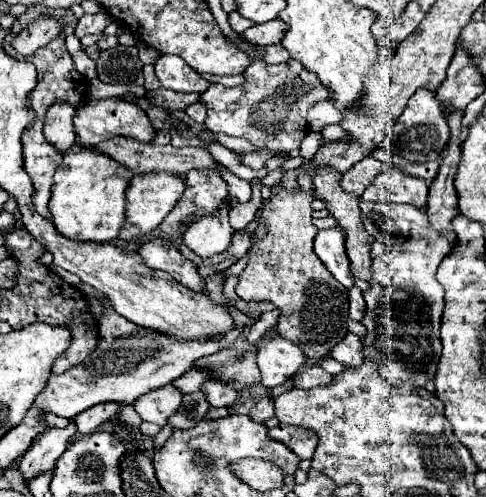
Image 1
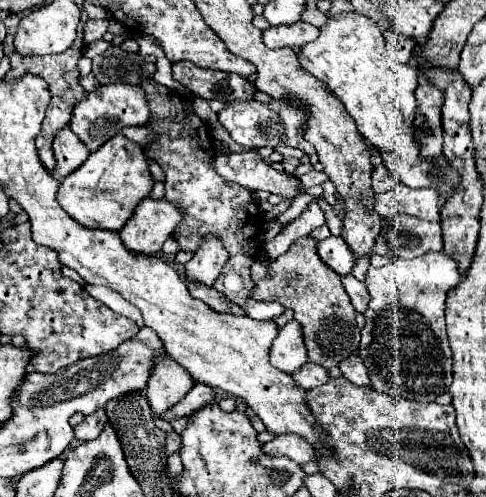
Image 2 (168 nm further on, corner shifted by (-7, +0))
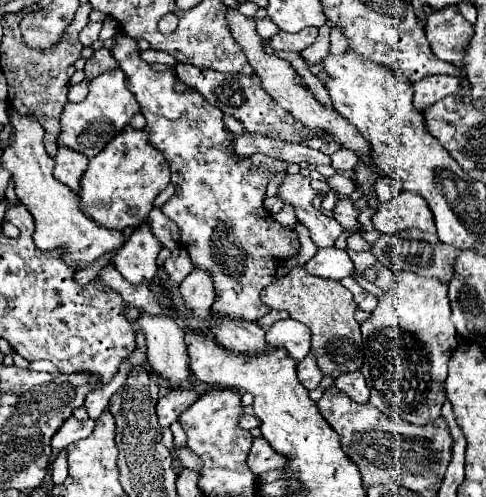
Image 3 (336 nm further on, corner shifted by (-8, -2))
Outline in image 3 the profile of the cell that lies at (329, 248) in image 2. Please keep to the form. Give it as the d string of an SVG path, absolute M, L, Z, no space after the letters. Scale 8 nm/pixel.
M332 246L332 248L320 248L318 254L304 264L304 268L318 278L342 280L352 274L354 264L344 250Z

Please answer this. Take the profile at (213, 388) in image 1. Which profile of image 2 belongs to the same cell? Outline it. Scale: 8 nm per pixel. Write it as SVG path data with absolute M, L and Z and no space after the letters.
M197 382L191 388L191 392L179 404L175 404L175 408L171 408L171 412L165 412L161 418L163 420L173 420L173 418L179 418L179 416L189 416L189 414L193 414L193 412L197 412L203 406L213 404L213 402L215 402L215 390L207 384Z

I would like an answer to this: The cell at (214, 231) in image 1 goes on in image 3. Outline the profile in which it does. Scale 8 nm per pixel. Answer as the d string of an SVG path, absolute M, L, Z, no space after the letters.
M192 270L192 274L180 282L180 294L192 316L206 322L210 316L210 306L214 302L212 276L206 270Z

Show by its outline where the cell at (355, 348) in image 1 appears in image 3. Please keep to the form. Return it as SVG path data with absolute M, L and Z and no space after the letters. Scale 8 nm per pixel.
M352 372L352 374L342 374L336 382L336 388L344 390L354 402L358 404L366 404L368 402L368 386L364 382L364 376L360 372Z

